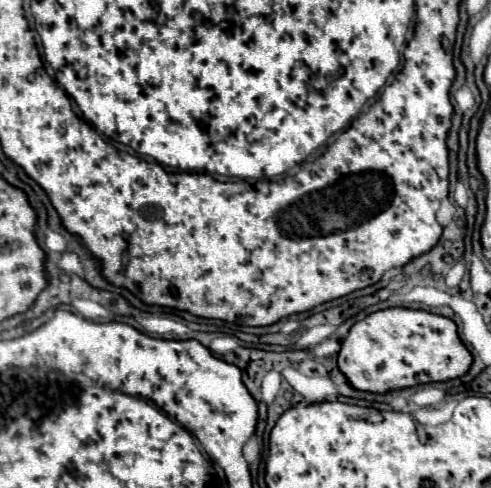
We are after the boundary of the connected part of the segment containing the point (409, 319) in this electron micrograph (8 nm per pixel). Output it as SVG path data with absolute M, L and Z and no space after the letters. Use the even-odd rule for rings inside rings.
M404 307L376 311L366 319L354 323L350 333L342 339L342 347L338 353L338 367L346 375L348 383L358 391L370 391L380 395L392 389L416 387L422 383L436 383L436 381L450 381L462 377L470 369L470 365L472 365L472 355L460 341L456 323L452 319L428 311L404 309Z

